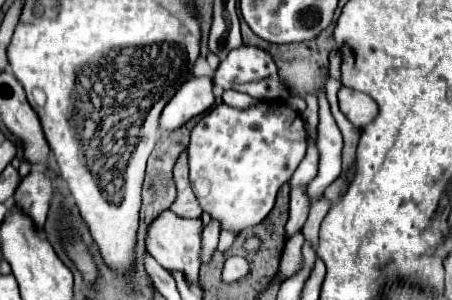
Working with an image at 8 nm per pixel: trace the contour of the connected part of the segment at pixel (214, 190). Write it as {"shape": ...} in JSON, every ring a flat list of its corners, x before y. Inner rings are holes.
{"shape":[[264,101,260,107,240,111,220,103,204,113,198,125,192,129,188,143,188,167,192,191,202,207,214,221,220,223,222,231,240,233,246,227,258,225,274,207,278,189,290,181,294,169,306,153,306,135,300,113,288,109,282,101]]}

